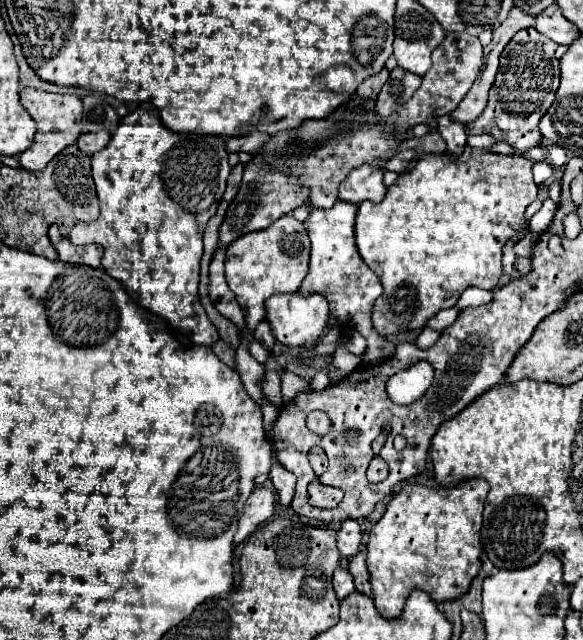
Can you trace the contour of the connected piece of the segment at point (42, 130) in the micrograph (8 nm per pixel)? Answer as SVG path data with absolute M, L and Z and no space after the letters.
M23 88L19 92L21 96L21 104L23 108L33 116L33 120L37 122L37 134L33 144L19 156L19 162L23 168L27 170L41 170L49 164L49 160L59 154L65 146L73 144L77 140L77 136L83 132L83 106L81 106L81 98L73 96L73 94L49 94L43 90L33 90L33 88Z

